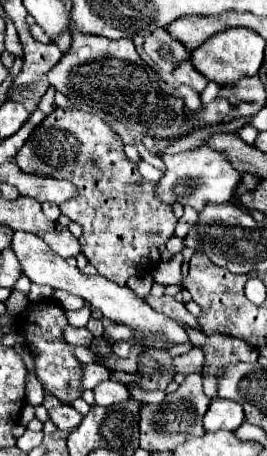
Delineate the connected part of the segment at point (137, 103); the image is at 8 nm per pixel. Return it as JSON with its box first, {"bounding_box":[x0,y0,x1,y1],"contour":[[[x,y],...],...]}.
{"bounding_box":[47,21,187,137],"contour":[[[69,21],[69,33],[71,33],[71,49],[63,53],[59,63],[47,73],[47,81],[51,87],[67,95],[75,105],[79,107],[95,107],[105,113],[111,113],[113,117],[121,119],[121,123],[131,131],[135,137],[175,137],[183,129],[183,123],[187,121],[185,117],[185,103],[181,97],[175,97],[175,87],[167,85],[135,51],[135,45],[131,39],[107,39],[107,37],[97,37],[89,33],[79,33]]]}

